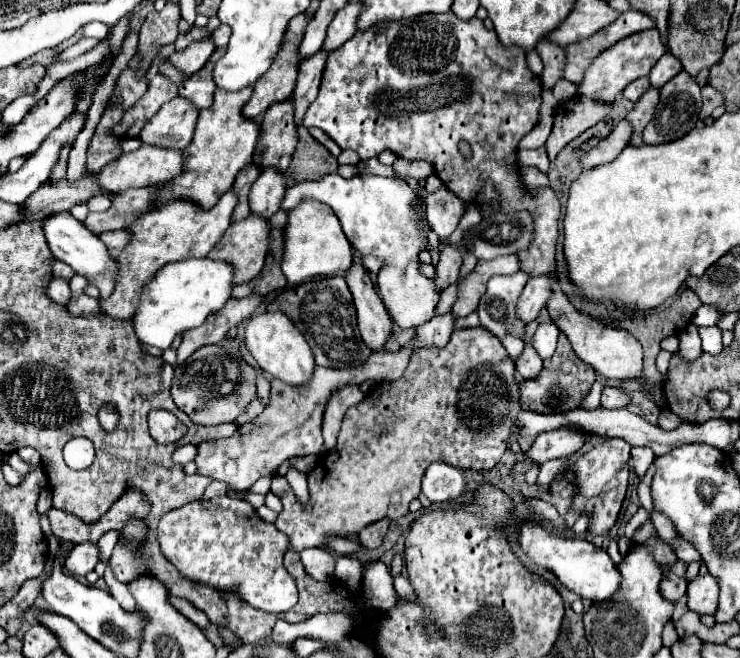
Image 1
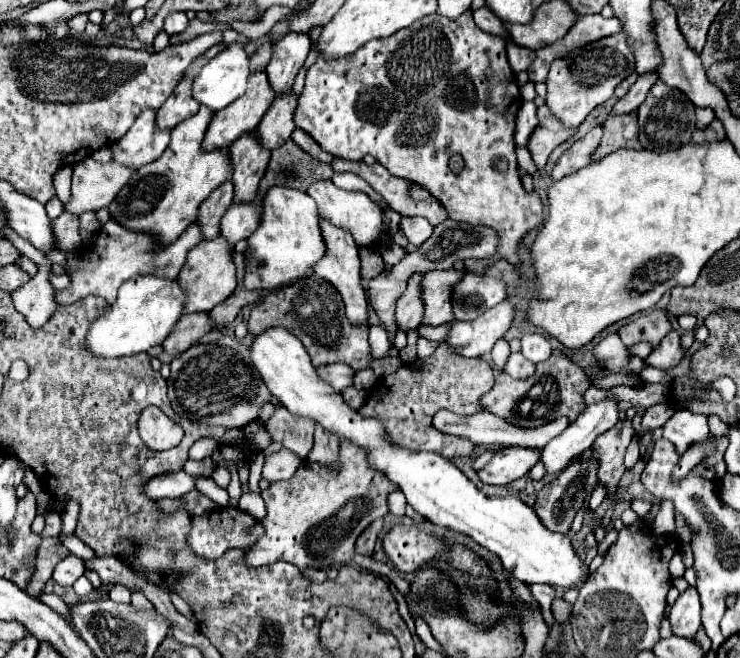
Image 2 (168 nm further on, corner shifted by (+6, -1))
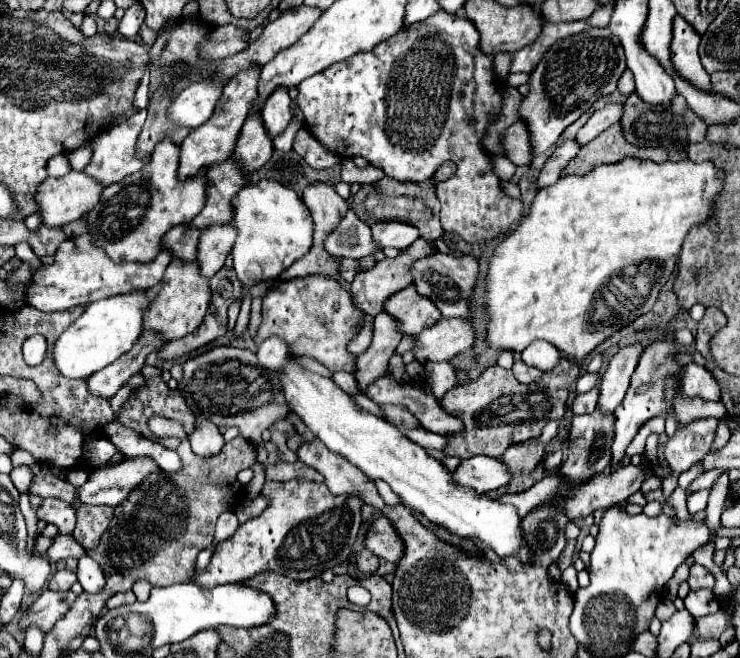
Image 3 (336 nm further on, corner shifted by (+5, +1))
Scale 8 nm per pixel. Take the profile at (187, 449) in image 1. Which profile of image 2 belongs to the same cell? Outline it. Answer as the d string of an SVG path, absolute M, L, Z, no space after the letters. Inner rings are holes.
M198 439L192 447L190 447L190 459L204 459L210 457L214 451L218 449L218 441L216 439Z

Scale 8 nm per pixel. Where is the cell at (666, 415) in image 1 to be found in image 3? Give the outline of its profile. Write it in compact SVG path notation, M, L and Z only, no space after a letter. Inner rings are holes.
M711 417L695 419L691 423L683 425L681 429L677 429L675 435L667 439L663 453L665 453L669 467L673 469L673 477L665 479L665 483L663 483L665 495L673 493L673 489L677 487L675 477L681 471L687 471L691 465L695 465L697 461L701 461L707 455L709 445L715 437L715 429L717 429L717 419L711 419Z

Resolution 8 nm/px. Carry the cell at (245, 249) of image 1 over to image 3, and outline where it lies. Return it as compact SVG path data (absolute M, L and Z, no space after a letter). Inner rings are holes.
M175 257L167 267L165 279L159 285L151 287L151 309L147 311L145 329L155 329L157 333L163 333L167 341L193 333L201 325L203 317L207 315L209 303L211 303L209 277L201 275L199 263L179 261L179 257Z

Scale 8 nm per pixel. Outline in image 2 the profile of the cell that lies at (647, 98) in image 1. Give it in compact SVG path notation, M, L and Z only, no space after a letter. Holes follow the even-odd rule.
M636 113L630 115L610 115L604 121L604 135L600 139L598 149L592 155L592 161L598 157L606 157L618 149L642 149L638 141L638 123Z

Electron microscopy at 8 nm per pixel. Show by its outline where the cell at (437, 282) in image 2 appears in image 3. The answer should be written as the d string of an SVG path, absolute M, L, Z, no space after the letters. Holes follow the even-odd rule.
M409 285L407 289L395 293L387 301L385 311L401 321L403 333L419 333L441 319L441 313L439 309L435 309L435 303L419 295L415 285Z

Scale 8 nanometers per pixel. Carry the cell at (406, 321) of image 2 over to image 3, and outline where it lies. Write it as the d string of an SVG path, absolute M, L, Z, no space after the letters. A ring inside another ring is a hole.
M379 313L373 321L375 331L373 331L373 343L371 347L361 353L357 357L357 383L361 387L361 391L365 391L365 387L375 381L377 377L381 377L387 371L387 363L391 353L395 351L395 347L399 345L403 333L399 327L399 321L395 317L391 317L389 313Z

